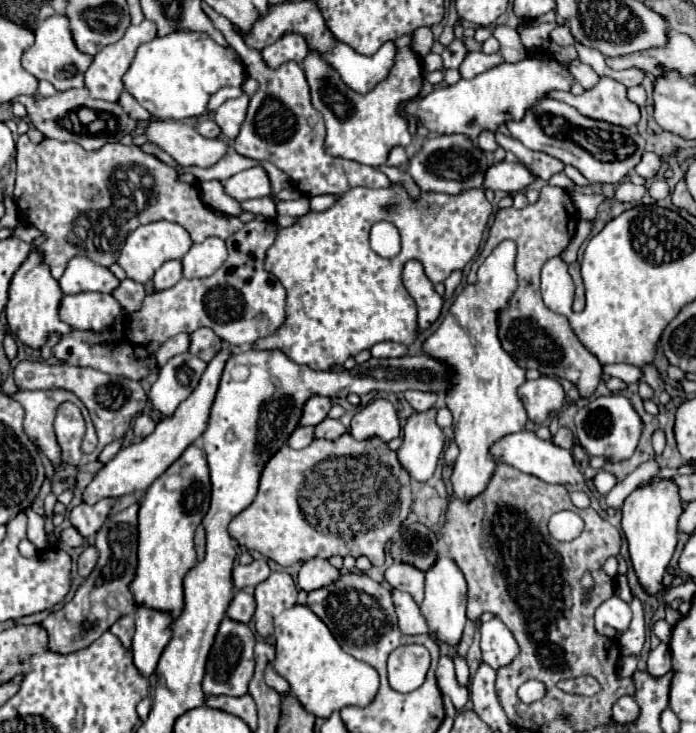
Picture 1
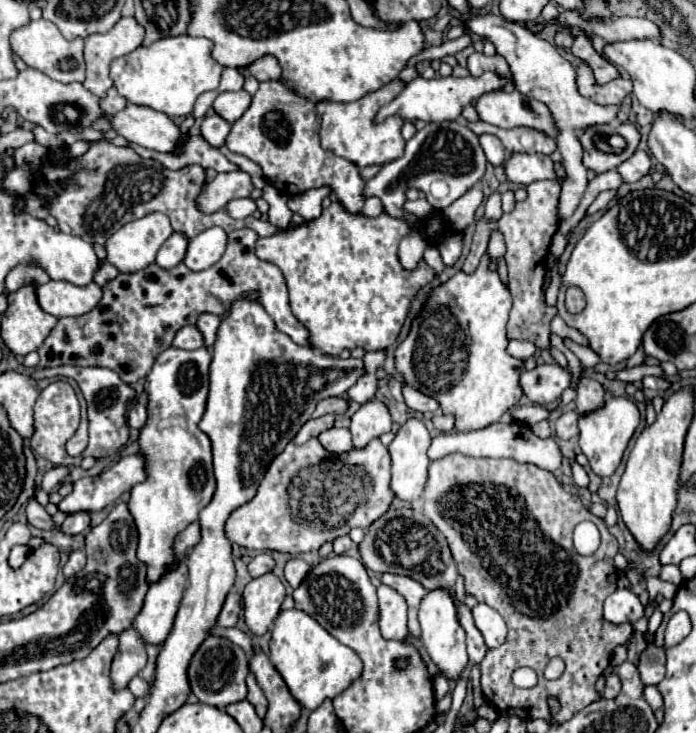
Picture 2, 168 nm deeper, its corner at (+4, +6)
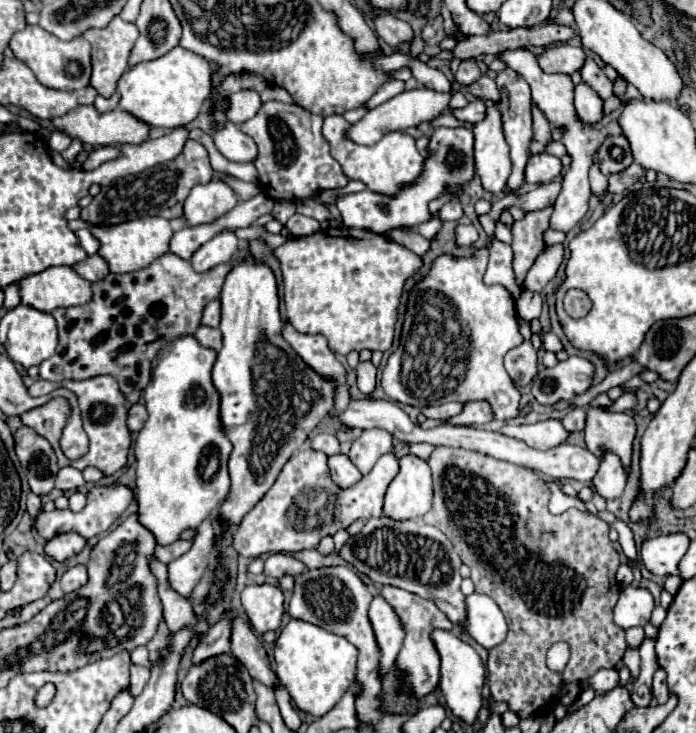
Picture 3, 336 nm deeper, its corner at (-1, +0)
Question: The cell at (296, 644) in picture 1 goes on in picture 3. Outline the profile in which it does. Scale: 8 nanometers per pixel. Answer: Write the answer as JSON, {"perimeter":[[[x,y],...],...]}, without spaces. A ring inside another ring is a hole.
{"perimeter":[[[290,618],[274,646],[274,672],[284,684],[294,704],[312,716],[324,716],[352,686],[356,676],[358,650],[342,636],[330,634],[320,626]]]}

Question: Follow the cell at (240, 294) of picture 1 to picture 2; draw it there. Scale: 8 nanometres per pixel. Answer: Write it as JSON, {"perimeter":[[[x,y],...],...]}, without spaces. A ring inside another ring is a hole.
{"perimeter":[[[243,228],[231,232],[221,260],[201,272],[191,272],[181,262],[171,270],[151,264],[135,274],[119,274],[103,286],[103,298],[95,310],[79,318],[57,320],[57,326],[39,348],[39,366],[103,366],[115,370],[123,382],[133,384],[147,376],[155,356],[171,346],[175,334],[183,326],[195,324],[203,312],[213,312],[219,318],[225,318],[233,300],[251,294],[257,294],[257,300],[281,332],[299,346],[311,346],[307,328],[289,308],[287,286],[281,270],[255,256],[255,242],[257,234],[253,230]]]}

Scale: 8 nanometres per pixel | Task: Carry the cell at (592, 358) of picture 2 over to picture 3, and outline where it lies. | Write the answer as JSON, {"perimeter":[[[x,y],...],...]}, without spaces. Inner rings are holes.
{"perimeter":[[[546,332],[542,334],[542,346],[550,352],[560,352],[562,350],[562,342],[558,340],[558,336],[554,332]]]}

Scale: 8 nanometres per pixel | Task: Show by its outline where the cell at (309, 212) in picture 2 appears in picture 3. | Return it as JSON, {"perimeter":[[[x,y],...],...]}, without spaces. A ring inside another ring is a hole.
{"perimeter":[[[436,128],[430,144],[428,144],[428,156],[422,164],[422,172],[412,184],[406,184],[400,188],[398,194],[388,196],[372,190],[362,190],[356,194],[340,194],[336,196],[336,206],[342,214],[346,228],[360,228],[360,230],[372,230],[378,234],[384,234],[388,230],[408,230],[412,226],[418,226],[426,220],[430,220],[428,202],[442,198],[446,192],[450,192],[454,198],[458,198],[464,190],[464,184],[470,184],[474,178],[474,134],[468,128]]]}

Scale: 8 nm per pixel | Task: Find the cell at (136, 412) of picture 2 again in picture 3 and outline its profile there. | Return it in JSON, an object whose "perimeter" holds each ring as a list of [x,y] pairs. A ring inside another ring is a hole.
{"perimeter":[[[134,404],[128,410],[128,428],[132,432],[140,432],[144,428],[146,420],[148,420],[148,412],[146,412],[146,408],[142,404]]]}

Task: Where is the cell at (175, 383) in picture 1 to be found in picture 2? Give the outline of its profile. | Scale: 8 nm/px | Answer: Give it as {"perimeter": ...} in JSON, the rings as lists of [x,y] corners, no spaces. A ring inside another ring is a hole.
{"perimeter":[[[169,346],[155,358],[145,378],[149,420],[139,434],[139,452],[145,460],[147,478],[131,488],[129,512],[139,532],[137,558],[147,564],[149,582],[159,580],[175,566],[177,560],[171,550],[173,538],[197,520],[203,506],[207,506],[215,494],[211,440],[199,430],[209,390],[209,364],[211,354],[207,348],[181,350]]]}

